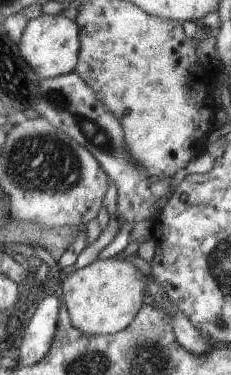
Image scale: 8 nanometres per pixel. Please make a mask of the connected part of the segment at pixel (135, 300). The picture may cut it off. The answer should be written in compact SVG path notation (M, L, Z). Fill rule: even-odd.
M96 259L64 279L60 300L68 307L74 327L88 335L111 335L126 328L139 314L146 287L140 270L126 259Z

